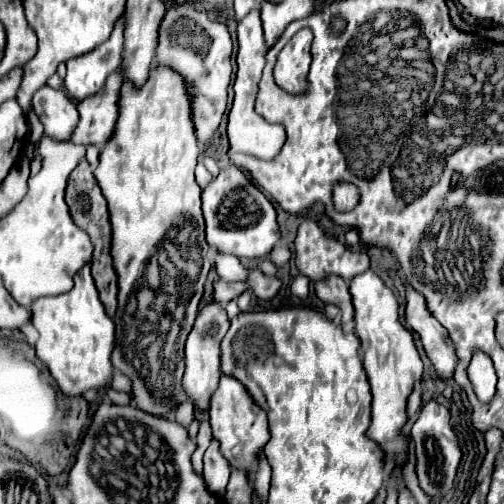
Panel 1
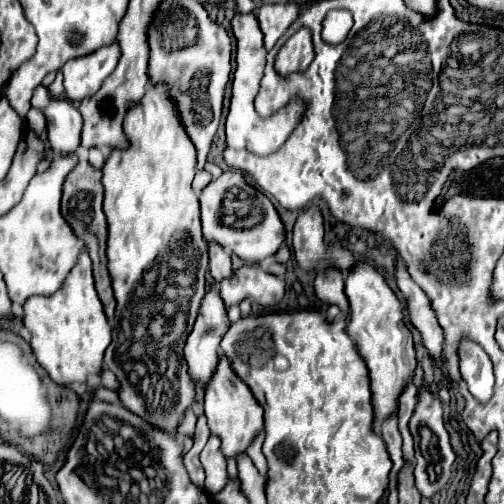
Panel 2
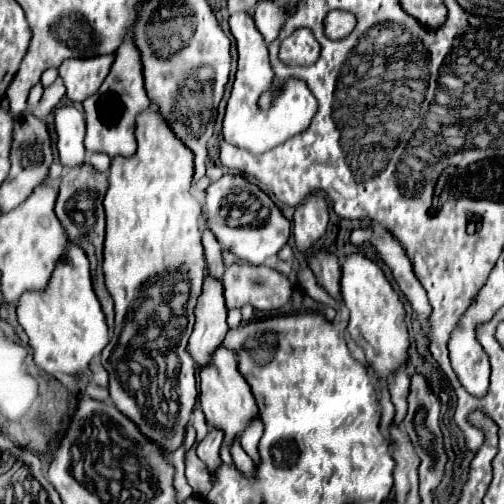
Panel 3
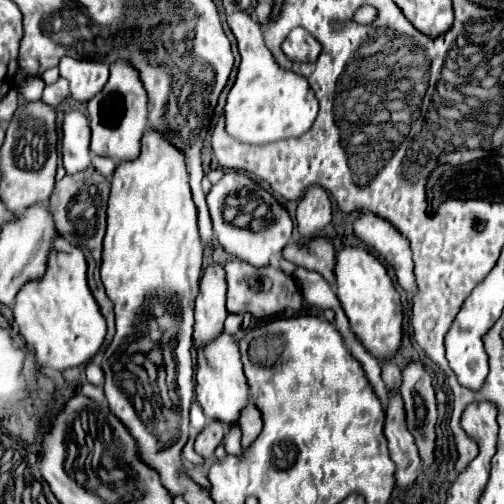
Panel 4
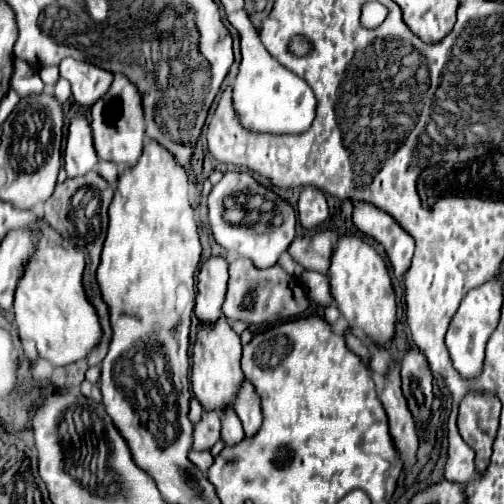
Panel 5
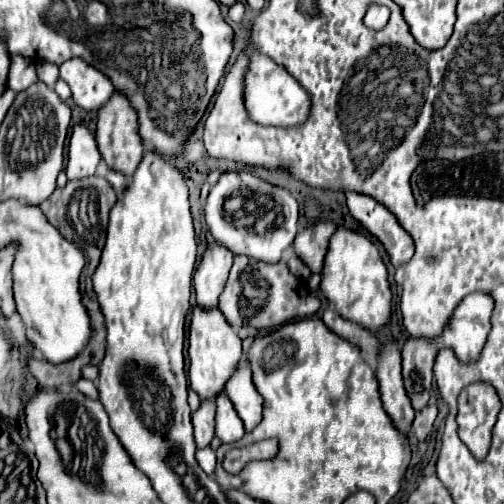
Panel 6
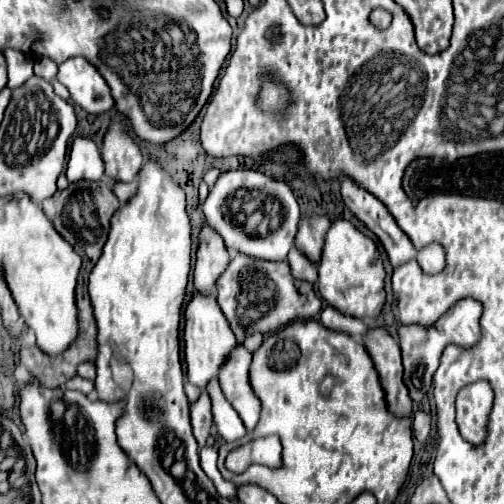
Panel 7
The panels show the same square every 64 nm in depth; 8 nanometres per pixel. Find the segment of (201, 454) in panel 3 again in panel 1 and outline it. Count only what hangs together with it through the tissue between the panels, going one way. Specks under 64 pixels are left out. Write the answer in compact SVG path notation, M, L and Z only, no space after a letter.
M212 440L204 454L204 480L214 496L222 496L230 478L230 464L220 454L220 442Z

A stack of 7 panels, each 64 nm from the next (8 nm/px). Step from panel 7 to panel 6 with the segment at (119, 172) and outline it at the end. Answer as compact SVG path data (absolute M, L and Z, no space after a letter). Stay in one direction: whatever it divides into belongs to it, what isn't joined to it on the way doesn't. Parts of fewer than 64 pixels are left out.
M114 90L112 100L108 100L108 104L104 104L104 108L98 110L96 144L98 144L98 150L104 158L104 162L108 164L108 168L118 170L124 176L132 176L132 172L140 164L144 148L142 148L142 140L140 140L140 134L138 134L136 110L132 108L132 104L128 104L128 96L124 96L124 92Z

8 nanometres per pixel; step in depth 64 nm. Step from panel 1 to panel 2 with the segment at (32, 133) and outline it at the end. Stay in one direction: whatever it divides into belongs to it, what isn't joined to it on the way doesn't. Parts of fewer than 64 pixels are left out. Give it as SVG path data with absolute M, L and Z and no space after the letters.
M31 107L26 115L27 124L31 129L40 135L46 127L46 118L41 110Z

